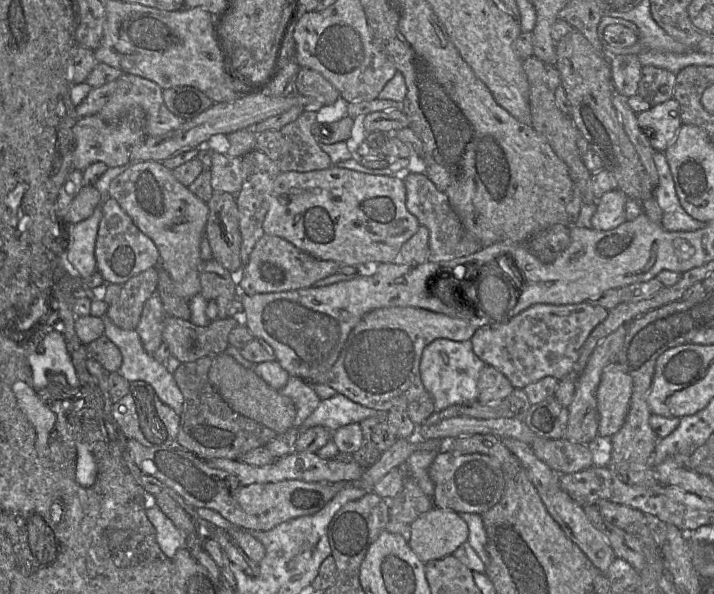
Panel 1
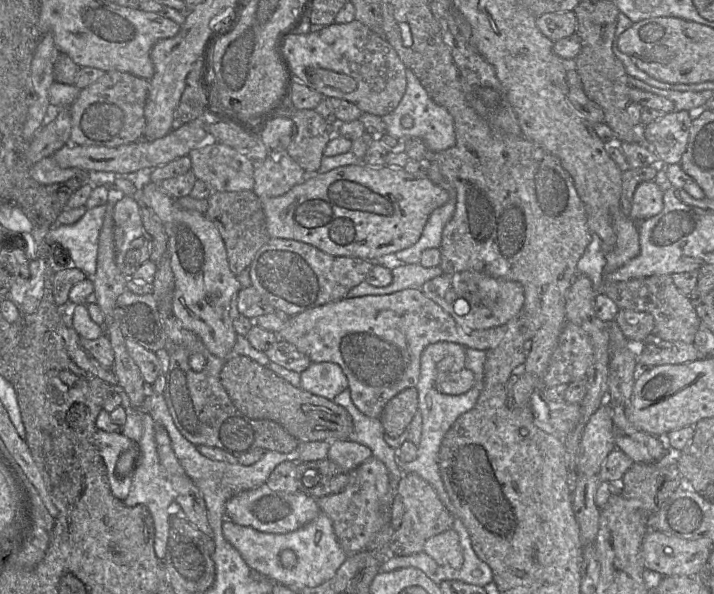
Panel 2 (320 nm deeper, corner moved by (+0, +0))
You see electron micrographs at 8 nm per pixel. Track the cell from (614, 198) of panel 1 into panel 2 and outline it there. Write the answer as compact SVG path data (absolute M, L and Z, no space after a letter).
M647 181L635 190L629 218L640 222L659 214L663 209L664 191L654 182Z

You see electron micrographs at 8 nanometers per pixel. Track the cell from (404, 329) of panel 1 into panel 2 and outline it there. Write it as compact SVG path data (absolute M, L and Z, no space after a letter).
M407 288L386 295L346 297L311 308L290 316L277 334L280 339L307 355L312 363L338 364L348 379L348 389L355 406L366 416L380 419L388 401L407 388L416 388L420 377L421 355L428 345L448 341L487 352L497 347L506 331L506 324L489 329L465 329L441 306L426 297L420 288Z

